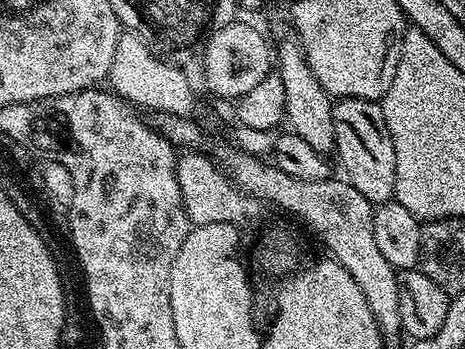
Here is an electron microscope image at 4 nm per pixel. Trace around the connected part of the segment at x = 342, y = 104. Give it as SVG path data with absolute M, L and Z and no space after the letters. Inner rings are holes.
M337 98L333 101L335 157L340 157L343 177L366 200L374 204L391 202L396 196L396 161L394 140L386 128L384 107L370 98Z

